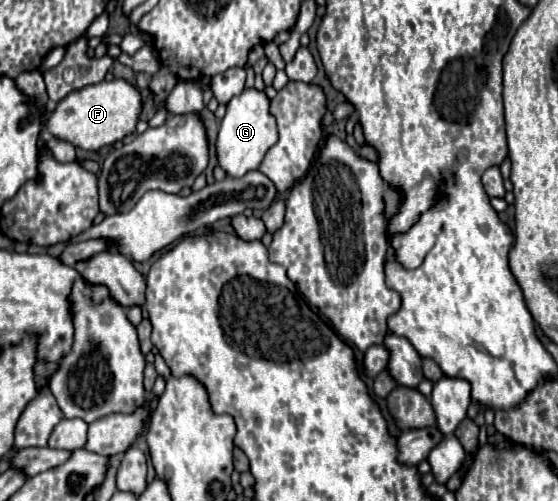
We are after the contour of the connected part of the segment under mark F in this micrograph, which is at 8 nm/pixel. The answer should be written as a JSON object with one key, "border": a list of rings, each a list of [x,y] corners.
{"border":[[[121,78],[111,82],[103,80],[99,84],[73,92],[65,100],[61,100],[47,122],[47,130],[57,138],[71,142],[77,148],[97,152],[99,148],[115,144],[125,136],[133,134],[141,118],[141,110],[143,110],[143,98],[135,86],[131,86]]]}

